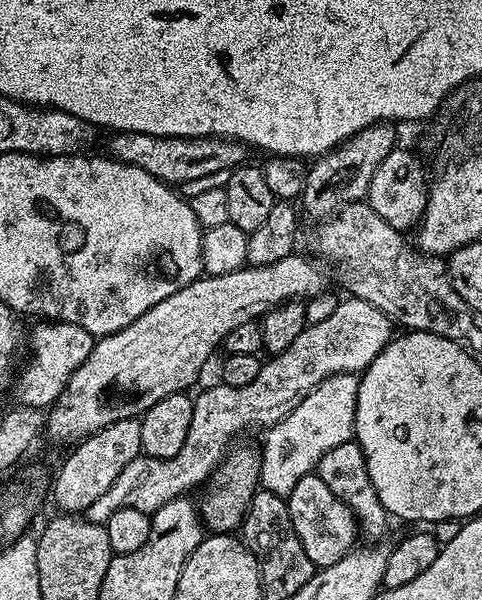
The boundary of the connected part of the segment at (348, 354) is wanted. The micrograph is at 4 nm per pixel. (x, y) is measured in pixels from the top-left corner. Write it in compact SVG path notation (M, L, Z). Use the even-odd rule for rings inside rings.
M343 298L325 321L307 325L300 337L296 337L296 341L284 349L284 353L269 356L263 362L260 377L256 377L252 385L230 387L219 382L218 387L210 387L196 395L192 425L188 425L188 437L184 437L180 453L167 459L141 454L128 461L128 465L124 465L124 473L116 477L112 489L85 508L85 519L104 525L112 513L125 507L153 513L168 505L168 501L185 496L190 493L186 491L192 490L197 483L202 485L207 482L215 467L221 463L222 456L235 442L234 435L249 427L275 427L281 419L288 417L288 413L292 413L292 409L296 409L296 405L300 405L304 397L308 397L308 393L312 393L312 389L316 389L316 385L328 377L365 371L395 335L395 323L380 309L368 301Z

